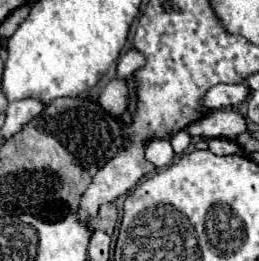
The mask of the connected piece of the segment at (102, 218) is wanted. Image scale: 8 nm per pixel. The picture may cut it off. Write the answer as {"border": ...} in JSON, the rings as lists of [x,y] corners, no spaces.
{"border":[[[105,204],[103,208],[99,208],[99,212],[95,216],[89,218],[89,228],[91,230],[103,230],[103,232],[113,232],[117,226],[117,208],[115,204]]]}

